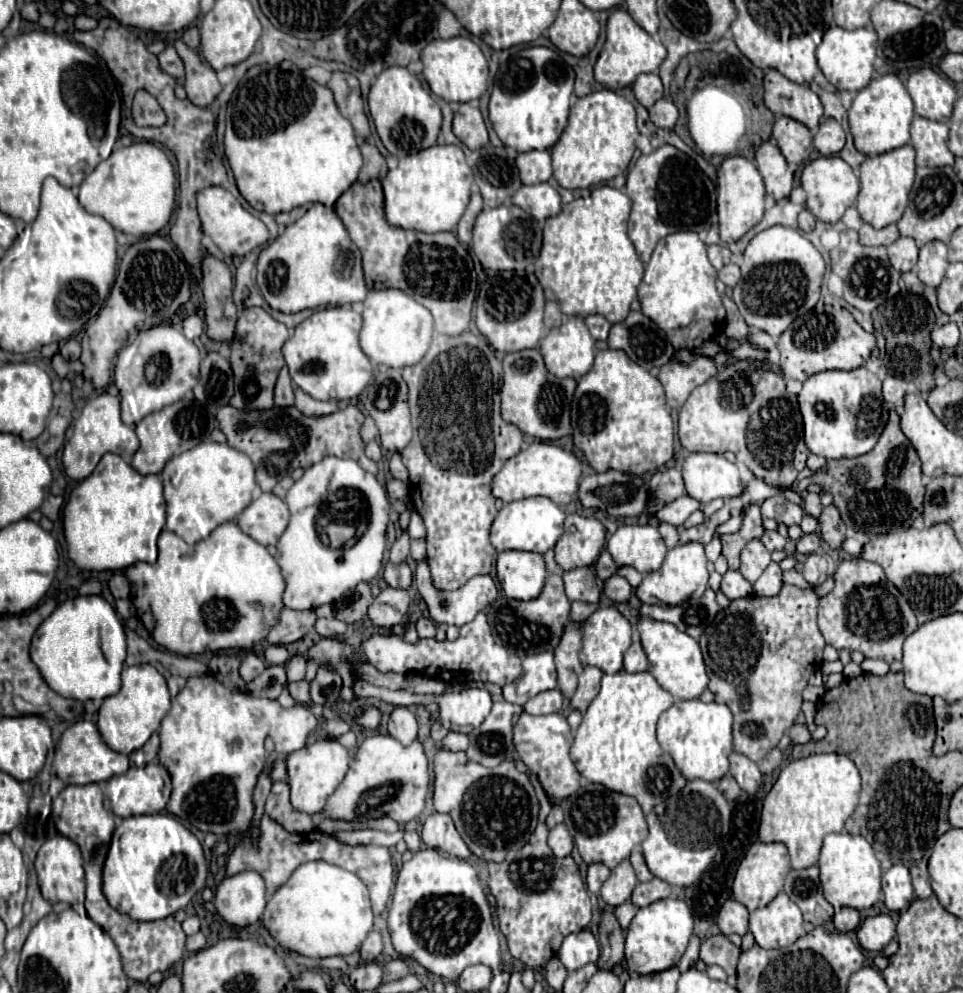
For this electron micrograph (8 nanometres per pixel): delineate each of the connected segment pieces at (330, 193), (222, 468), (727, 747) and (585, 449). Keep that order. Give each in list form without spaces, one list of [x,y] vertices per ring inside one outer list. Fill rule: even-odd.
[[[288,63],[288,69],[278,65],[256,65],[246,71],[228,101],[224,149],[242,197],[254,209],[270,215],[313,203],[333,207],[336,199],[356,183],[362,167],[362,155],[352,125],[340,115],[332,91],[306,77],[292,63]]]
[[[204,441],[172,457],[162,475],[166,499],[166,527],[180,535],[188,545],[206,539],[218,525],[232,521],[252,501],[254,465],[250,457],[226,443]]]
[[[676,701],[658,719],[658,741],[662,749],[672,755],[676,767],[688,781],[716,781],[728,773],[728,755],[732,753],[732,713],[726,705],[714,701]]]
[[[606,349],[596,353],[592,369],[576,385],[570,419],[572,419],[574,445],[584,453],[584,457],[588,459],[590,467],[596,473],[616,469],[628,475],[644,475],[656,471],[674,457],[677,425],[672,425],[672,417],[664,401],[664,389],[660,387],[660,381],[656,377],[652,377],[638,363],[632,363],[628,355],[624,355],[624,351]]]

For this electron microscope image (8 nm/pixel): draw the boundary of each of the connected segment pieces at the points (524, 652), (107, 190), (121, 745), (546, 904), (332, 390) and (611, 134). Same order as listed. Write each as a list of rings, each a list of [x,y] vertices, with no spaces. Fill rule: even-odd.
[[[550,575],[544,583],[542,593],[536,599],[530,601],[516,601],[516,599],[506,599],[498,597],[488,609],[488,625],[492,629],[492,635],[496,643],[502,647],[510,649],[518,657],[528,657],[534,653],[544,653],[550,647],[556,647],[558,641],[562,639],[564,627],[568,623],[570,615],[570,601],[564,593],[564,581],[560,575]]]
[[[138,141],[112,151],[112,155],[82,181],[78,199],[88,213],[108,219],[114,229],[142,237],[158,233],[170,221],[176,197],[174,183],[174,167],[166,153],[154,143]]]
[[[134,665],[122,669],[122,689],[116,695],[104,699],[98,711],[96,725],[108,747],[130,755],[150,739],[150,735],[160,727],[160,721],[168,711],[170,693],[166,687],[166,679],[152,665]]]
[[[544,823],[536,827],[532,839],[520,849],[512,851],[504,863],[490,863],[490,889],[498,901],[500,931],[508,941],[514,959],[538,971],[556,955],[566,935],[582,931],[592,919],[590,897],[584,889],[578,865],[572,857],[558,859],[546,843],[548,829]]]
[[[328,307],[304,319],[294,335],[284,343],[282,355],[290,369],[292,381],[318,401],[354,399],[372,379],[370,359],[358,345],[362,317],[346,307]]]
[[[610,89],[594,91],[586,97],[580,97],[570,109],[564,133],[550,149],[554,179],[564,189],[584,189],[614,179],[616,175],[626,171],[634,155],[634,141],[638,135],[636,111],[624,97],[616,95]]]

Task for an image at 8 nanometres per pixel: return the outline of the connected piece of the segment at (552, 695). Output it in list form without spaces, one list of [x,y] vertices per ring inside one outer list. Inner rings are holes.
[[[558,689],[538,693],[524,705],[524,711],[530,715],[548,715],[548,713],[556,713],[560,709],[562,709],[562,695]]]

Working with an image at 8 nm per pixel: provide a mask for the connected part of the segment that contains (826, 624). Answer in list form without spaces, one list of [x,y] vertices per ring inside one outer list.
[[[848,559],[836,569],[834,589],[820,597],[818,627],[824,641],[838,651],[860,651],[864,657],[892,663],[902,659],[902,643],[918,629],[918,623],[908,601],[888,581],[880,565],[866,559]]]

